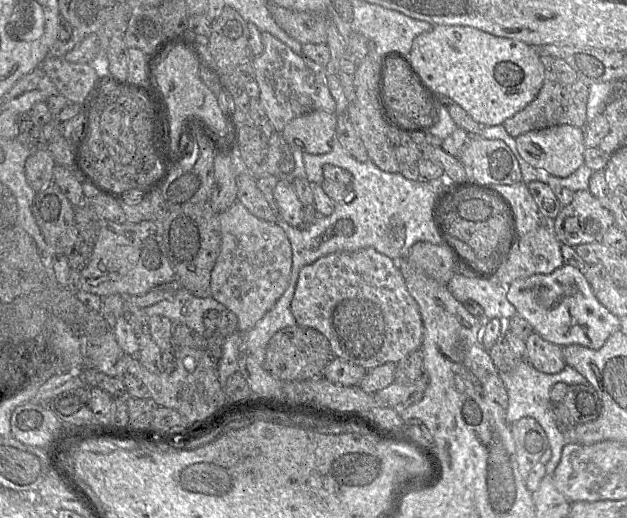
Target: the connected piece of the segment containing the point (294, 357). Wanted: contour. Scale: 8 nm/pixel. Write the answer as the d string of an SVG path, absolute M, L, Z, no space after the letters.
M299 325L277 331L269 340L263 368L280 381L303 381L320 377L335 358L328 339L318 330Z

